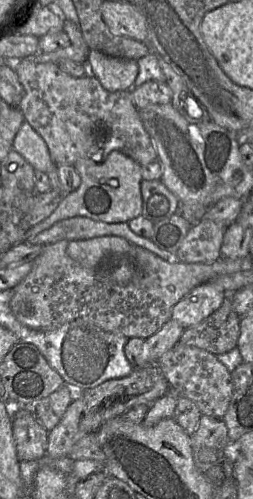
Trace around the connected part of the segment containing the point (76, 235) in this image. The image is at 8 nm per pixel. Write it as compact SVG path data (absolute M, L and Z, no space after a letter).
M76 216L69 219L61 220L68 241L88 240L104 236L120 236L130 243L147 249L157 256L168 260L177 261L175 254L159 248L150 238L145 238L135 234L129 227L128 222L107 223L95 221L83 216Z

